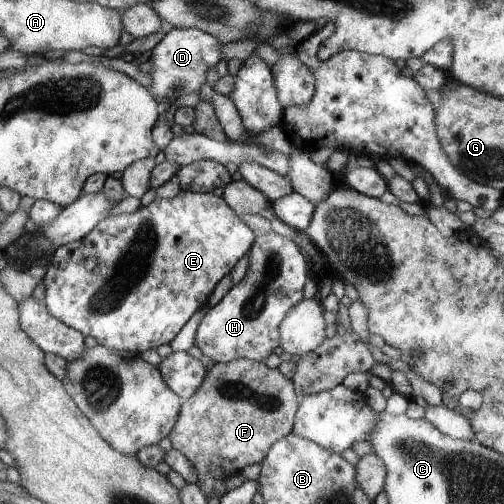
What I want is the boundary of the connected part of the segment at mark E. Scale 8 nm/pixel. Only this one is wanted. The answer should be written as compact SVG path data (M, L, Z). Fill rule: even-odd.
M181 190L181 192L172 199L156 198L148 206L140 207L132 214L118 214L118 216L109 216L100 220L96 227L84 236L81 240L60 246L52 253L52 261L43 282L46 287L46 296L44 296L44 305L54 318L60 320L62 324L80 332L84 337L92 336L98 342L98 345L106 348L132 352L138 355L147 350L156 350L159 346L170 344L182 330L184 324L208 302L208 296L212 294L214 286L228 274L233 271L236 265L249 254L250 248L254 245L254 232L242 222L242 218L230 208L223 197L218 197L213 192L196 193Z

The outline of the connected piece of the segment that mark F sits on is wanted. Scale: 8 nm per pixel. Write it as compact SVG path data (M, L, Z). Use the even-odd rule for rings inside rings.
M238 358L228 363L214 363L200 388L188 400L184 400L181 415L168 438L173 449L182 452L196 468L196 485L207 492L208 498L216 496L221 499L227 492L224 484L226 478L241 474L242 468L265 460L270 448L293 432L299 407L300 397L293 382L282 376L282 372L277 369L270 369L262 362L247 358Z

